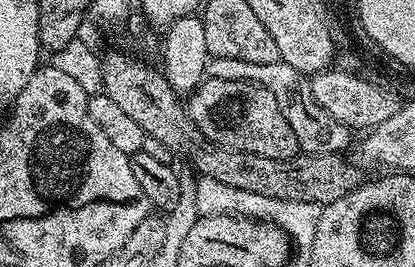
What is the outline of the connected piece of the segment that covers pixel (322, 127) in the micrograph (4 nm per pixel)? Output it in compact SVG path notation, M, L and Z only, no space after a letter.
M210 56L206 62L206 74L211 80L227 80L236 82L243 80L249 84L258 84L262 88L272 90L276 102L280 102L280 110L284 118L288 118L288 126L292 126L292 134L296 134L296 142L303 153L342 154L350 144L352 129L344 126L316 98L312 98L310 76L293 69L282 59L276 62L240 62L240 58L216 58Z

